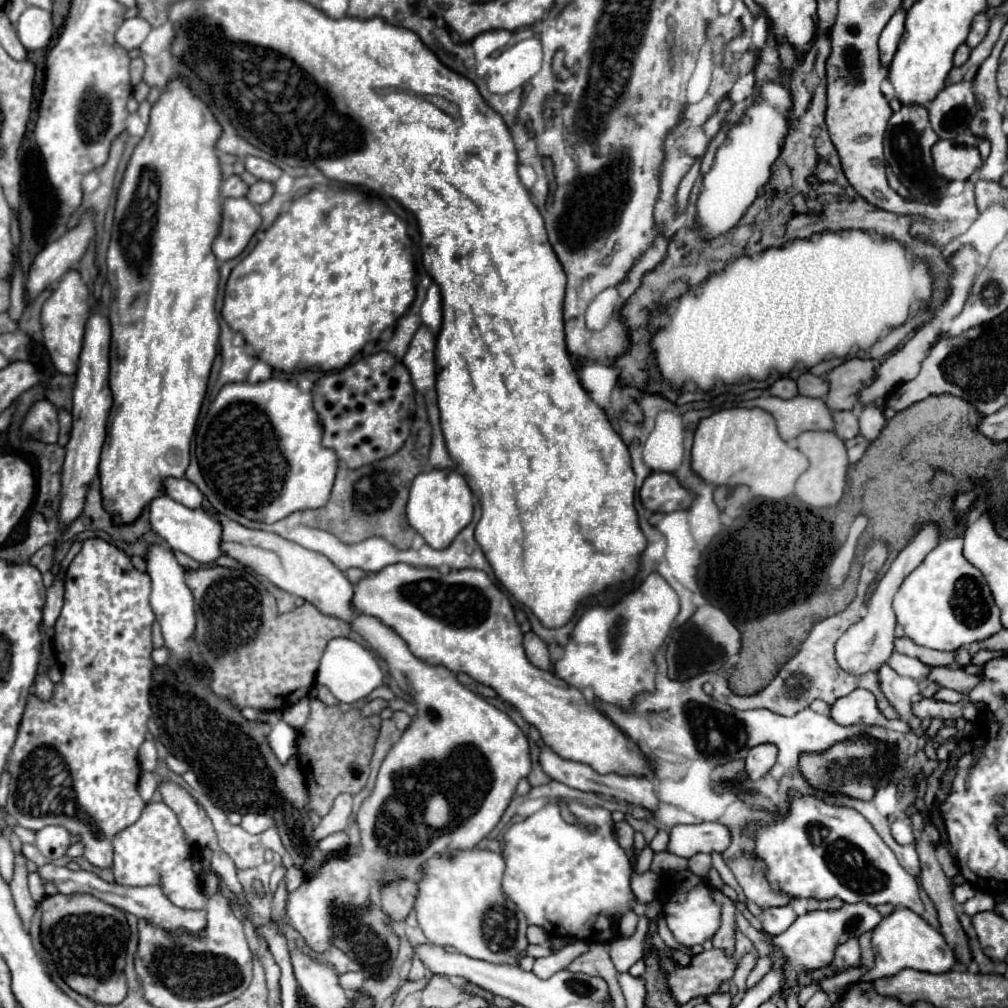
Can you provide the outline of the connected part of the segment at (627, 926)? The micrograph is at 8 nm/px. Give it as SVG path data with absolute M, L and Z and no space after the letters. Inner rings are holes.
M629 910L627 914L623 914L623 918L619 920L619 932L623 936L631 936L635 932L635 926L637 926L637 914L633 910Z

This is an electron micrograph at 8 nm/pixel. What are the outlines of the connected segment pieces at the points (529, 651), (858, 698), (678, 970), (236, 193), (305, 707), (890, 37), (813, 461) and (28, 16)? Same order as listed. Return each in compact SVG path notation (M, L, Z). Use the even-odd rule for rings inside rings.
M527 632L523 638L523 646L525 646L525 654L529 658L529 662L541 670L549 670L551 662L549 662L549 650L547 644L533 632Z
M857 688L849 696L839 698L831 706L831 718L843 726L853 726L853 724L863 724L863 722L887 726L887 720L877 708L875 696L863 688Z
M657 918L651 920L649 924L649 932L647 932L647 940L649 944L657 950L657 956L659 956L659 968L661 972L665 974L667 978L667 988L673 996L673 1000L677 1004L687 1004L691 998L697 998L697 996L711 996L711 994L717 994L719 992L719 986L727 980L733 978L735 974L735 968L737 968L737 958L735 956L729 956L727 952L723 950L705 950L697 956L691 958L691 964L689 966L681 966L673 960L673 956L669 954L669 946L661 940L659 932L657 932Z
M233 174L233 176L229 176L229 178L223 182L221 194L223 194L225 198L241 198L241 196L247 194L247 188L249 188L249 186L241 180L241 176Z
M305 698L305 700L301 700L299 704L295 704L295 706L287 708L287 710L283 712L283 720L285 720L285 722L289 722L293 728L303 726L303 724L305 724L305 720L307 720L307 716L309 716L309 700L307 700L307 698Z
M897 10L879 36L879 58L883 66L889 66L897 52L897 44L903 34L903 20L905 20L905 10Z
M803 432L795 446L809 458L809 470L797 480L795 498L803 502L807 508L829 508L837 506L845 490L845 474L849 468L845 442L837 438L835 432Z
M29 6L17 22L17 36L29 52L45 50L53 36L51 12L41 10L37 6Z

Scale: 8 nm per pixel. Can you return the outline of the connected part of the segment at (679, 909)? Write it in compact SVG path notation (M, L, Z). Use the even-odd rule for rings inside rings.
M699 884L687 894L665 890L665 918L675 940L685 946L703 944L719 928L719 906L709 896L709 886Z

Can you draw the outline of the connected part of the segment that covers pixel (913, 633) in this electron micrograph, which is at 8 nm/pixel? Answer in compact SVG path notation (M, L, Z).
M963 538L941 540L925 560L903 580L893 608L905 636L933 650L957 650L971 642L983 642L1003 628L999 608L983 574L965 560Z

